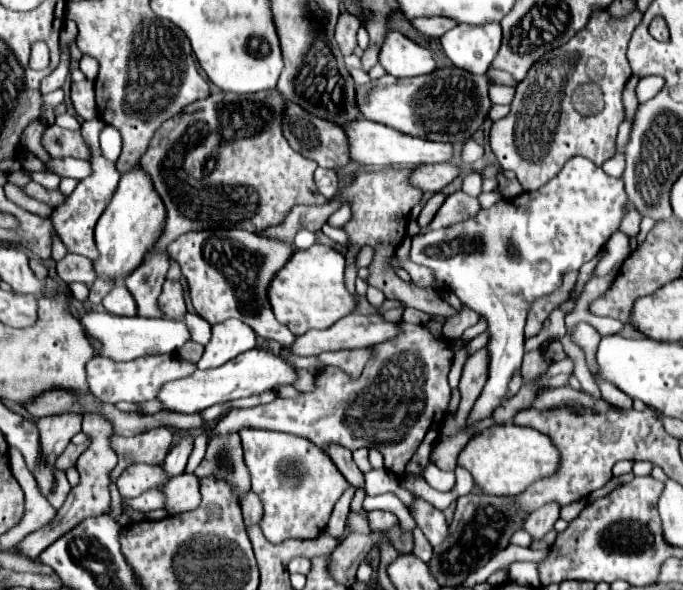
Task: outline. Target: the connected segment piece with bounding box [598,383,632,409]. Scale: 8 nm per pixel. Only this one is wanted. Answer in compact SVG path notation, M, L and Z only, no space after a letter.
M598 383L598 387L600 387L602 397L604 397L606 403L610 403L614 407L620 407L620 409L630 409L632 407L632 399L626 393L618 391L614 385L610 385L610 383Z

